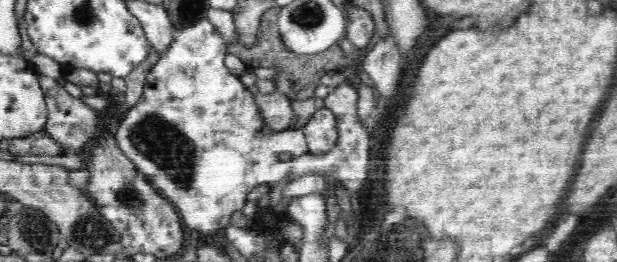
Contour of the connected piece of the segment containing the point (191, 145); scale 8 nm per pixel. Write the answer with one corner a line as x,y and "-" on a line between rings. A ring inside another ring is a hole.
207,18
199,19
192,27
183,28
147,75
140,100
127,110
124,120
116,123
117,147
145,175
153,188
158,188
164,198
180,211
184,224
190,226
190,230
198,230
198,233
214,238
218,230
230,225
230,216
246,206
250,190
284,178
321,173
337,180
351,194
356,192
370,172
370,136
357,113
357,80
349,76
324,99
324,106
335,111
337,116
338,142
323,155
313,155
307,149
302,129
291,128
270,134
262,132
266,125
262,109
242,84
241,78
226,68
224,60
227,54
227,44
-
282,154
291,154
290,160
282,161

